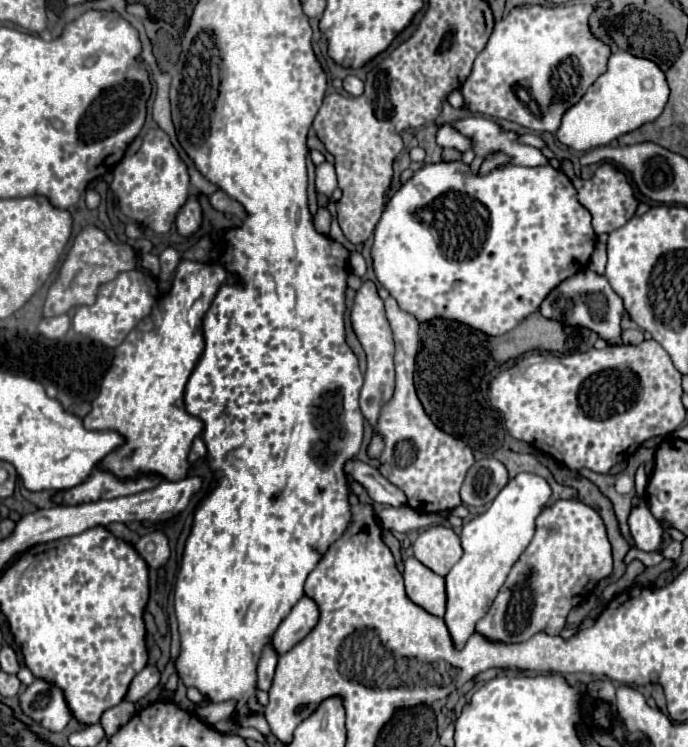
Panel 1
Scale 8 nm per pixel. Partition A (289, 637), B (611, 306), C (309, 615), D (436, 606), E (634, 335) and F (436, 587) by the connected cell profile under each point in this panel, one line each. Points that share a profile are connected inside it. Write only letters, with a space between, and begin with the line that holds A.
A C
B
D F
E

